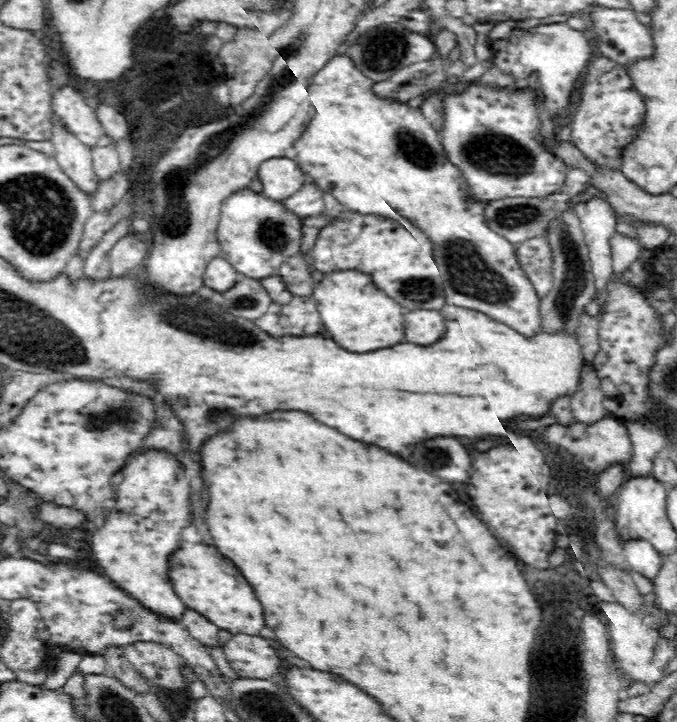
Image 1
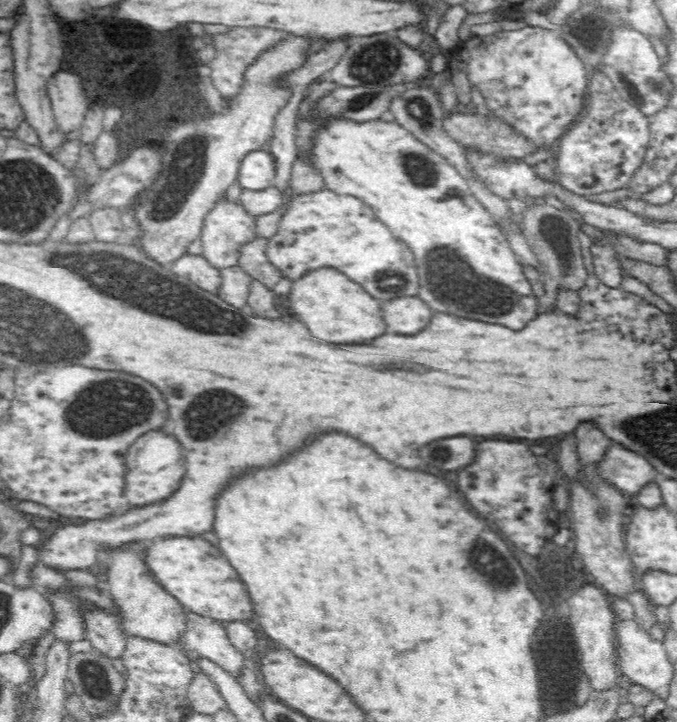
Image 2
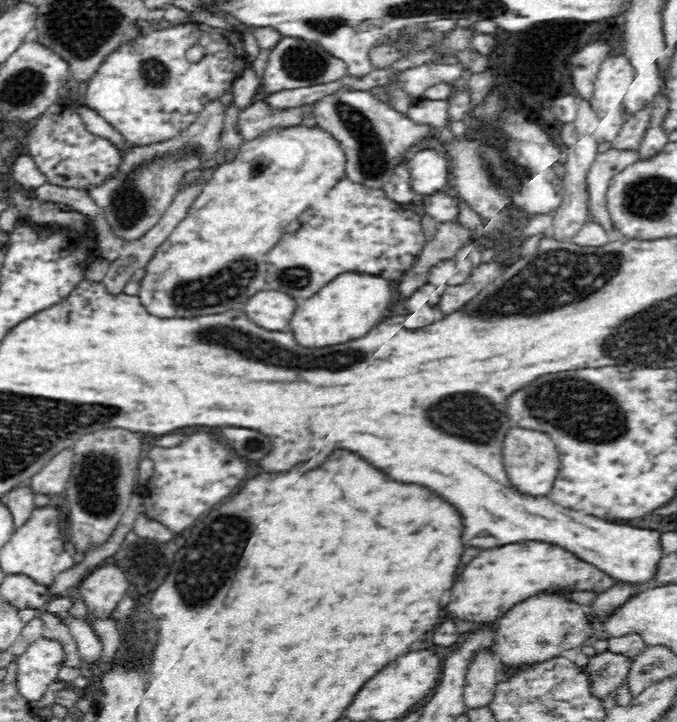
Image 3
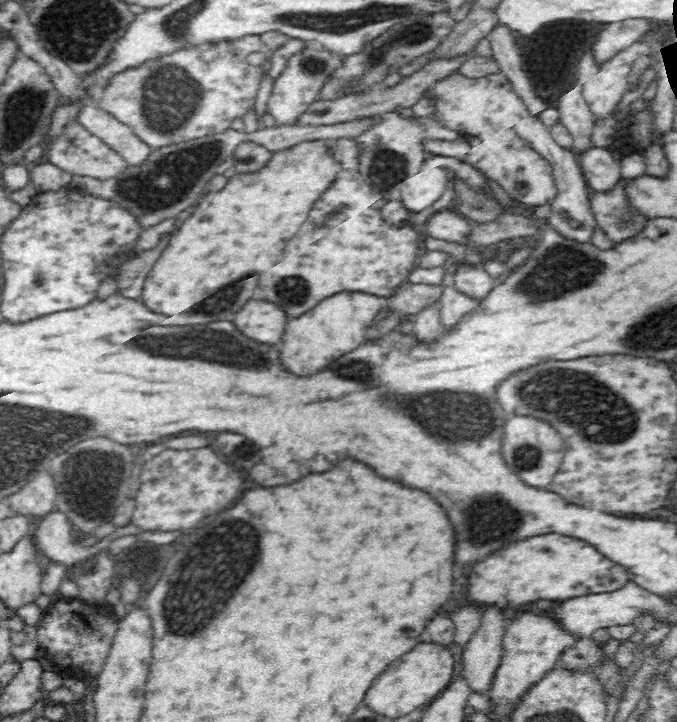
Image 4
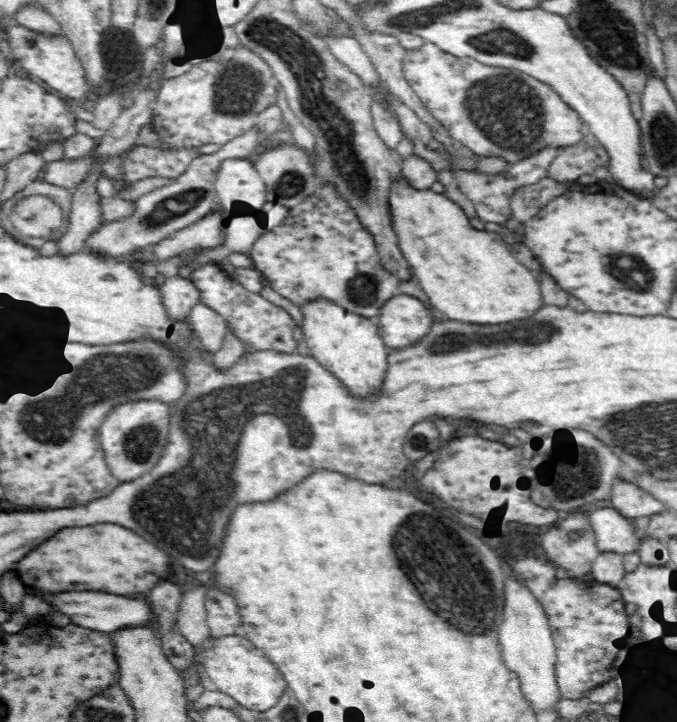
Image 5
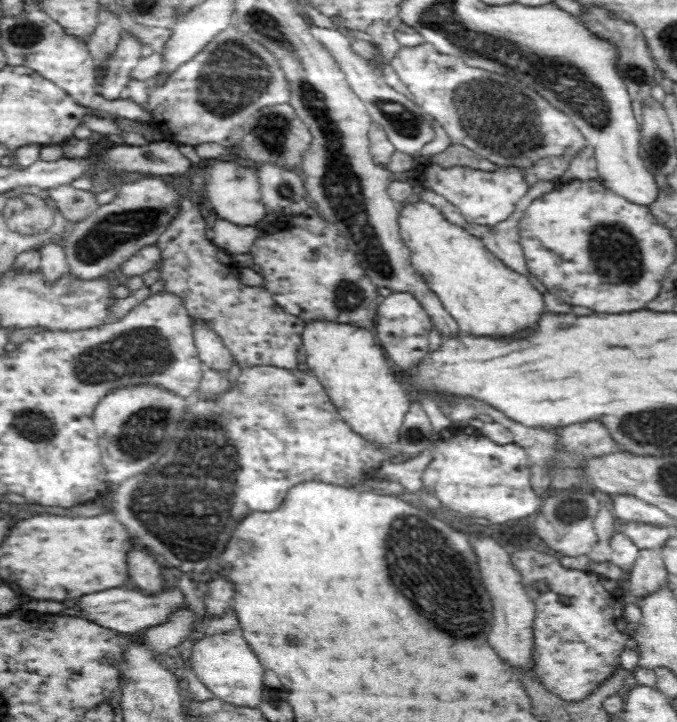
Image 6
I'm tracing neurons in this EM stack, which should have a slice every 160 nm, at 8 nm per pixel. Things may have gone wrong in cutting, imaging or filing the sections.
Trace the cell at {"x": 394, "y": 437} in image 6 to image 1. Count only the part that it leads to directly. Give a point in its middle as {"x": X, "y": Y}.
{"x": 361, "y": 319}

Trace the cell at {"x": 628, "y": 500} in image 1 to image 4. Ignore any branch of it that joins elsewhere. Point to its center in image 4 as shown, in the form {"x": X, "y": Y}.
{"x": 14, "y": 578}

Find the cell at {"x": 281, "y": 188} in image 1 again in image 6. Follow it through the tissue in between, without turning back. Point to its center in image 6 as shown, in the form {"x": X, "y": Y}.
{"x": 234, "y": 191}

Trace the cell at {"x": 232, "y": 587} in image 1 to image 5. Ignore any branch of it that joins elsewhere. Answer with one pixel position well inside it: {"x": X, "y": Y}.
{"x": 102, "y": 558}

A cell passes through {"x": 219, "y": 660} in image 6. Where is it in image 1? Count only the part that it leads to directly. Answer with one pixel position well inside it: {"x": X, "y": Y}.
{"x": 330, "y": 702}

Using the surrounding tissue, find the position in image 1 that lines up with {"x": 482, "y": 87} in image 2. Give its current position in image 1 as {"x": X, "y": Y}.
{"x": 485, "y": 80}

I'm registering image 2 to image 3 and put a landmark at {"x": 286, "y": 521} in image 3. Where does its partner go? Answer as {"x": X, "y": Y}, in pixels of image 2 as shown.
{"x": 393, "y": 516}

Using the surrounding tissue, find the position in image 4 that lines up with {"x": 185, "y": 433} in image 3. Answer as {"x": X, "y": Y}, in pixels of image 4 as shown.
{"x": 172, "y": 444}

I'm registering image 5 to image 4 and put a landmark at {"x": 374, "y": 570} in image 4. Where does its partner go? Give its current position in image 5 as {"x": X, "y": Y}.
{"x": 294, "y": 566}

